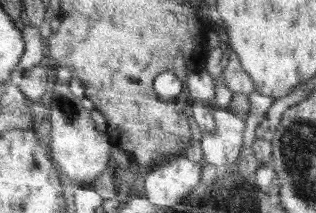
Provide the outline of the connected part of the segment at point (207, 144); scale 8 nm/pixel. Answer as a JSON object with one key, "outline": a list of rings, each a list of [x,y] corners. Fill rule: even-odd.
{"outline":[[[226,109],[213,111],[216,132],[202,134],[200,148],[203,162],[221,169],[227,168],[239,157],[243,146],[245,119]]]}

